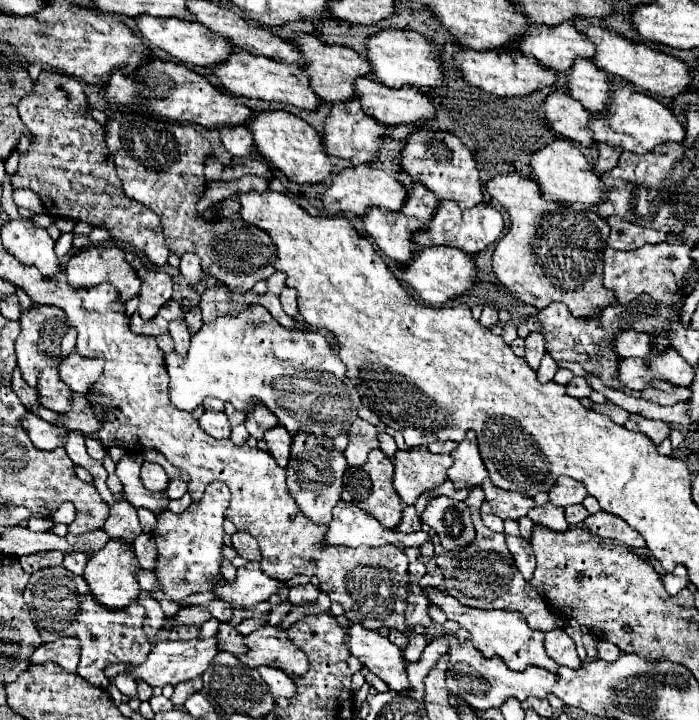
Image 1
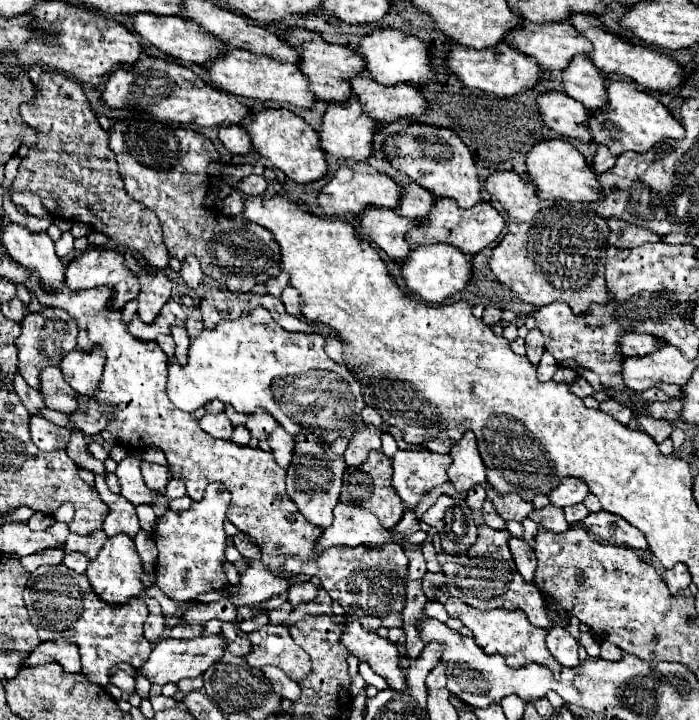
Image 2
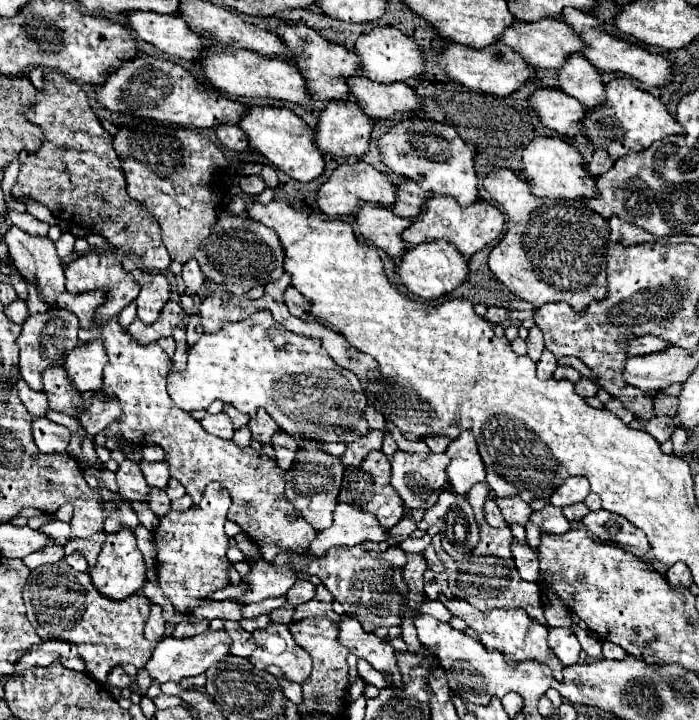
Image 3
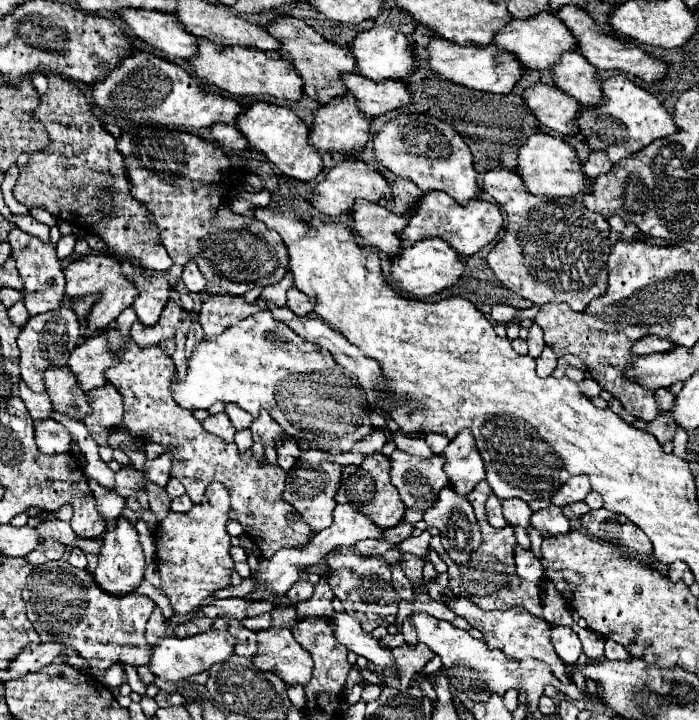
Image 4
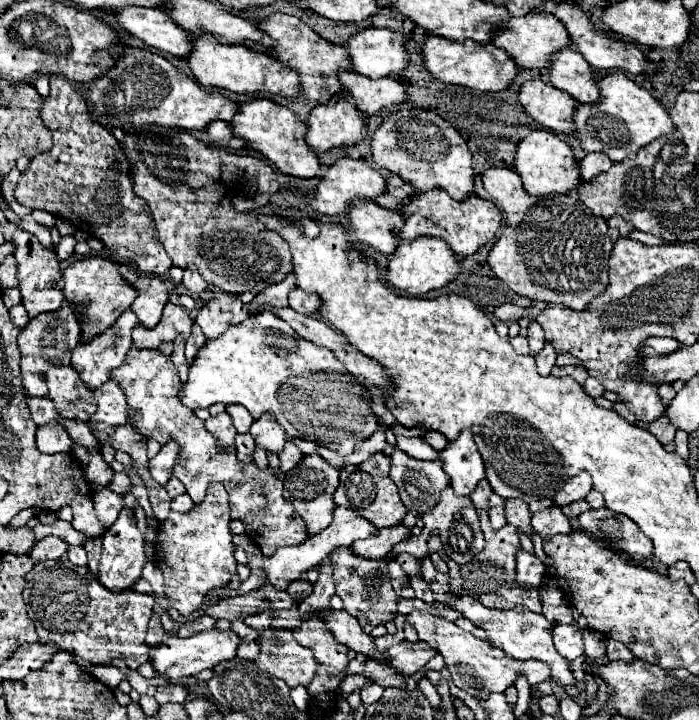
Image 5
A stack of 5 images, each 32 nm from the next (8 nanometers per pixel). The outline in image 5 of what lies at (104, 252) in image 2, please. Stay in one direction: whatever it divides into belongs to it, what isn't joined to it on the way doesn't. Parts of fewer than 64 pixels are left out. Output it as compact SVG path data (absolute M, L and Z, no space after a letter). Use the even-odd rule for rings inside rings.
M92 256L92 258L82 258L72 262L66 270L64 270L64 296L70 302L70 306L80 306L86 304L84 314L80 316L80 324L82 324L82 340L88 342L94 336L102 334L106 328L110 328L116 318L132 306L132 302L136 300L136 290L122 278L122 274L118 272L118 262L102 258L102 256Z

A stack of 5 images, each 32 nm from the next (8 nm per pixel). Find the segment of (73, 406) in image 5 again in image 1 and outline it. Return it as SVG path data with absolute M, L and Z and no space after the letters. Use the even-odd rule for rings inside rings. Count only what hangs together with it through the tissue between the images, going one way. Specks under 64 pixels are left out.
M44 368L40 372L36 392L40 404L52 412L66 412L72 406L72 392L64 388L56 368Z

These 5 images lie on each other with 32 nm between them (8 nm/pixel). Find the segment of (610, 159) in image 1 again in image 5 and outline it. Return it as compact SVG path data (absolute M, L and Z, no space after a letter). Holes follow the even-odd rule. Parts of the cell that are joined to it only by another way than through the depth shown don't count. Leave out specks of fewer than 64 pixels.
M598 152L598 154L588 154L582 162L580 162L580 174L582 178L586 178L588 182L592 178L596 178L600 172L606 172L610 170L612 162L608 160L608 156L604 156L604 152Z

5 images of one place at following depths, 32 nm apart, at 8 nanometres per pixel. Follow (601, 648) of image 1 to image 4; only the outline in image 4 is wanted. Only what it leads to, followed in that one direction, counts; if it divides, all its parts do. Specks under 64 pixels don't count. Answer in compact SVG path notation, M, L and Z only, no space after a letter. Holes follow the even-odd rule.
M606 640L606 646L604 646L604 654L608 660L628 660L630 654L624 646L612 642L612 640Z

